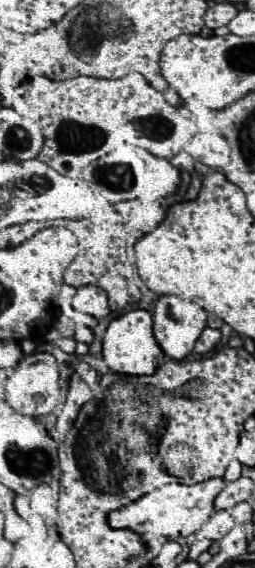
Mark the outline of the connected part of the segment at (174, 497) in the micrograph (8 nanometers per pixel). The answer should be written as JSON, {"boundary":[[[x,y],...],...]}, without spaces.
{"boundary":[[[215,477],[195,485],[183,485],[183,483],[163,485],[157,491],[109,513],[109,525],[113,525],[113,529],[133,529],[135,533],[153,533],[169,539],[187,537],[199,531],[211,517],[213,499],[223,489],[223,485],[225,485],[223,477]]]}

